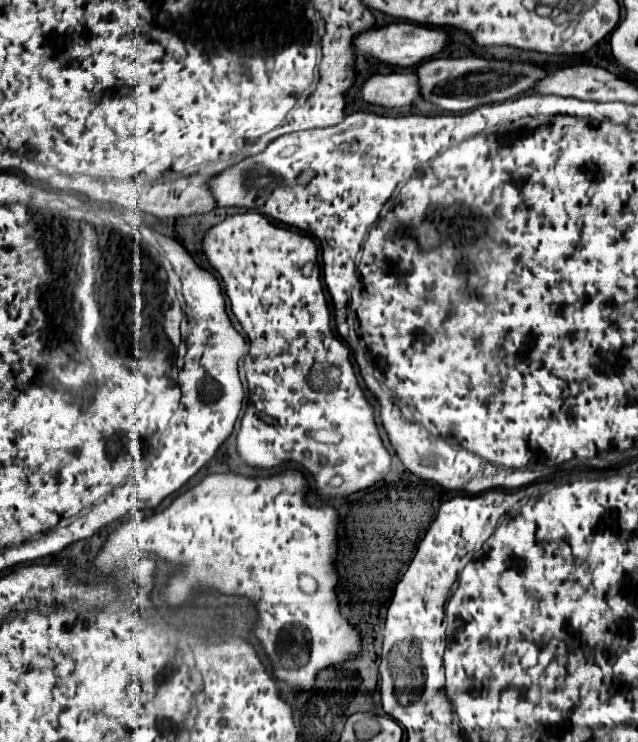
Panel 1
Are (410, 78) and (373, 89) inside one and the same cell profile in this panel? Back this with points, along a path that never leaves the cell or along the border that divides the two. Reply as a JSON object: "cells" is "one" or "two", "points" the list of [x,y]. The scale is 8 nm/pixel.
{"cells":"one","points":[[391,82]]}

